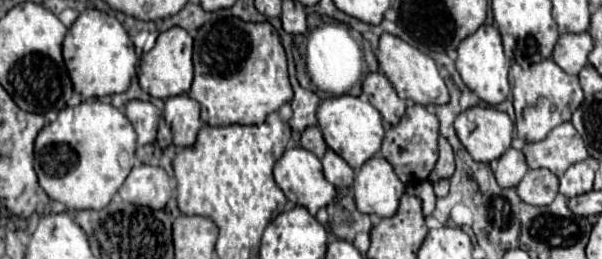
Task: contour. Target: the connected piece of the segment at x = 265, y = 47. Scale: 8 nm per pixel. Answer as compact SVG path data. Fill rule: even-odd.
M228 16L216 22L206 22L194 38L194 82L188 92L190 98L202 106L202 120L210 126L230 124L262 124L268 114L276 112L282 104L292 100L292 86L288 80L286 52L282 48L278 30L270 22L244 22L236 16Z

